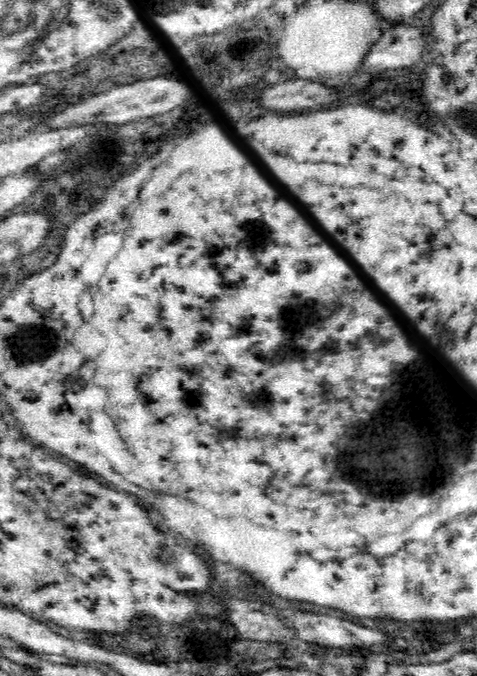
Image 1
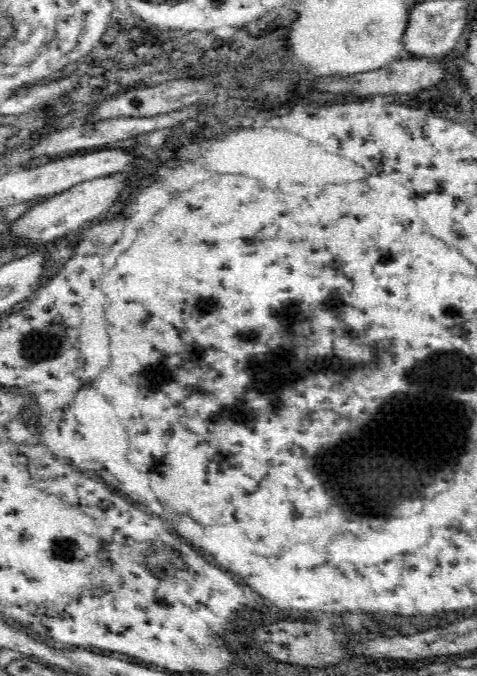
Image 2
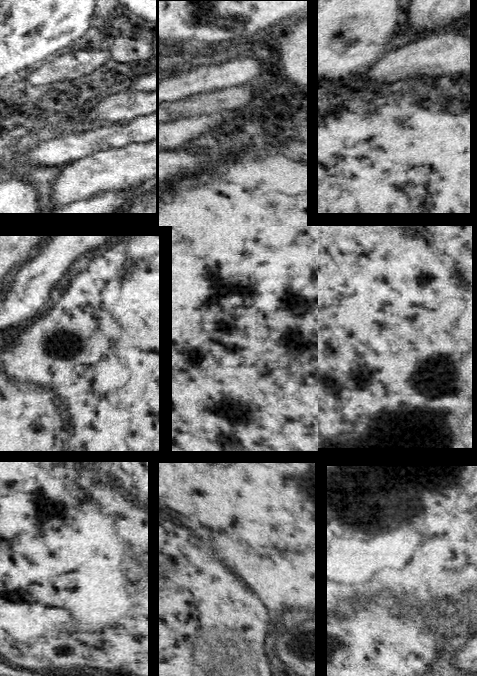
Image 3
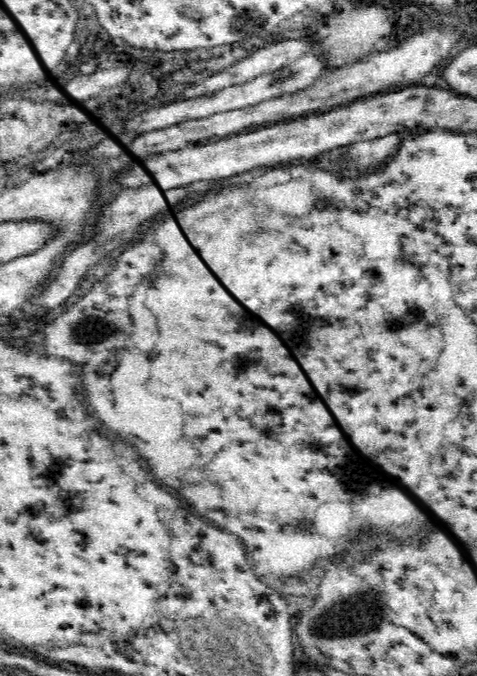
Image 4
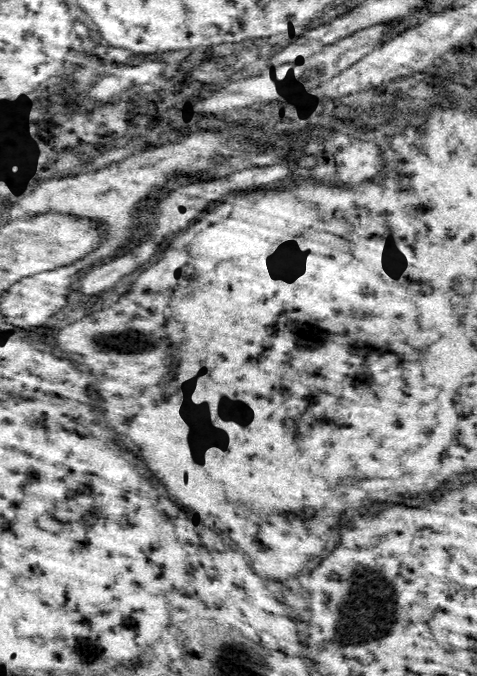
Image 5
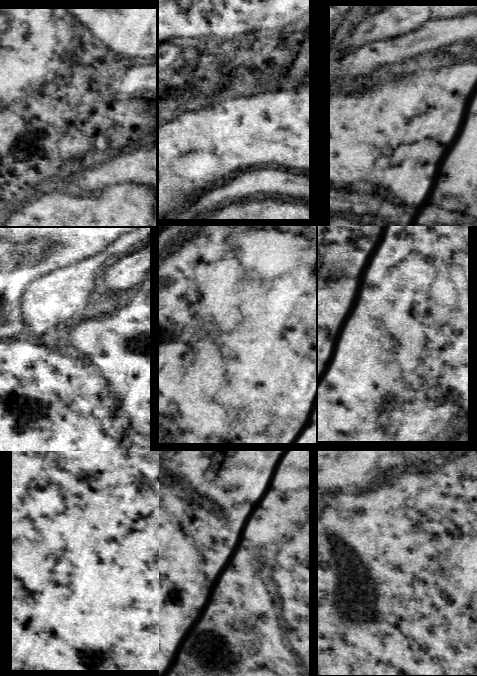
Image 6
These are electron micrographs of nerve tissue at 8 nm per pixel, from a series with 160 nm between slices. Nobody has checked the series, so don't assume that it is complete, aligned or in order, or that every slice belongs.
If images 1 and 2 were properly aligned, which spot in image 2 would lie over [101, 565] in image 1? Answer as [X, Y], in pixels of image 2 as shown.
[97, 567]

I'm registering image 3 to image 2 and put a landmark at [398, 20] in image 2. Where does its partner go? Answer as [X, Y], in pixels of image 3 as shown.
[389, 12]

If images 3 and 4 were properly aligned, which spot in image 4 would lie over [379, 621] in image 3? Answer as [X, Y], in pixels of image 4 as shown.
[380, 596]

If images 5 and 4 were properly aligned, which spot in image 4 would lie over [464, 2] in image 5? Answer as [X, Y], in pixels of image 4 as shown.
[459, 15]

